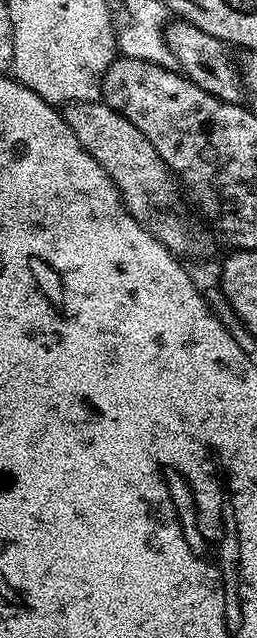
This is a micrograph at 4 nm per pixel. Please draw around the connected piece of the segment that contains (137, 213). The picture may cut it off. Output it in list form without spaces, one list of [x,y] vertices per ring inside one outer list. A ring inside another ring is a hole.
[[[100,100],[63,105],[62,115],[70,130],[74,130],[74,138],[78,138],[90,158],[94,158],[94,162],[98,162],[98,166],[106,170],[106,174],[120,192],[128,213],[150,235],[158,238],[162,246],[169,248],[173,256],[204,256],[211,250],[209,229],[204,229],[188,213],[177,177],[169,170],[168,163],[161,158],[158,150],[150,146],[146,134],[142,134],[142,130],[134,126],[134,122],[130,122],[121,112],[115,112],[109,104]]]

